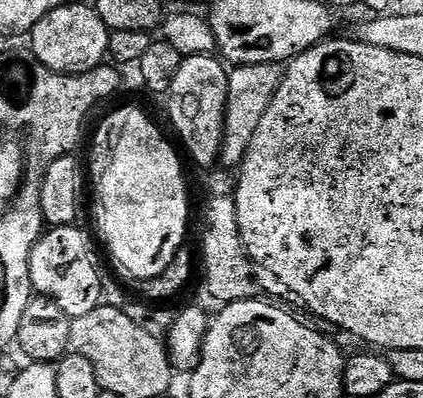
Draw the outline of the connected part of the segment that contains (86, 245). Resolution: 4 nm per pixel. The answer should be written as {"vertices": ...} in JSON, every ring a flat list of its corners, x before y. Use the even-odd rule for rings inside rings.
{"vertices":[[77,225,49,227,31,249,29,258,29,273,34,292,55,301,55,305,59,305,59,309,63,309,63,313,67,313,70,320,84,317,102,306,103,270,101,259,97,256,98,244,92,234,89,236,79,228]]}

